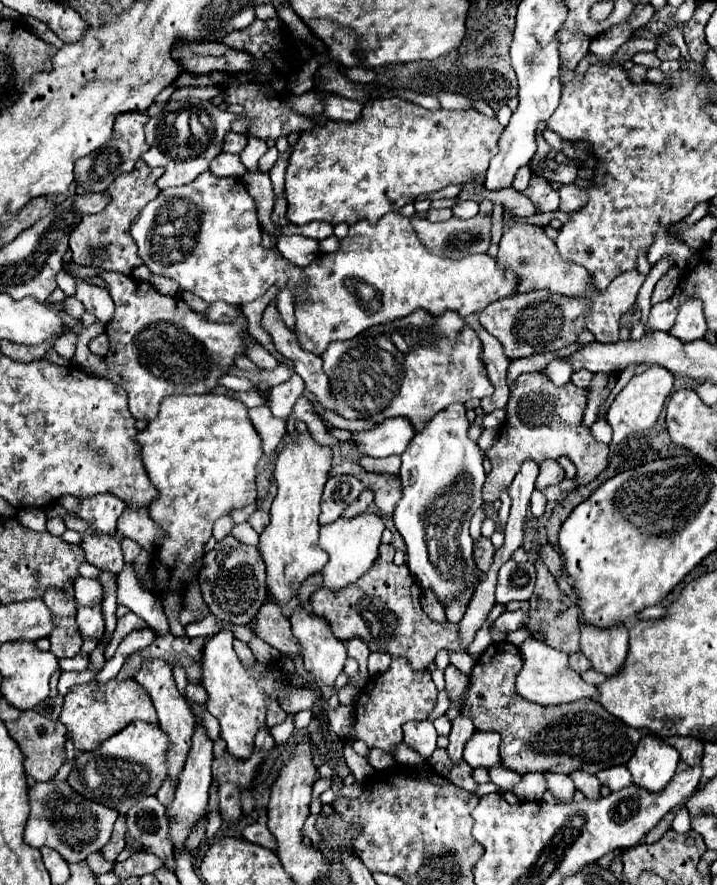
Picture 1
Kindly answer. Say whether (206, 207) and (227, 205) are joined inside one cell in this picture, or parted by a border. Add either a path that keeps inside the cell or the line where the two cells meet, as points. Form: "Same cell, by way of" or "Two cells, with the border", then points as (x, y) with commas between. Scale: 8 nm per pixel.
Same cell, by way of (216, 208)

